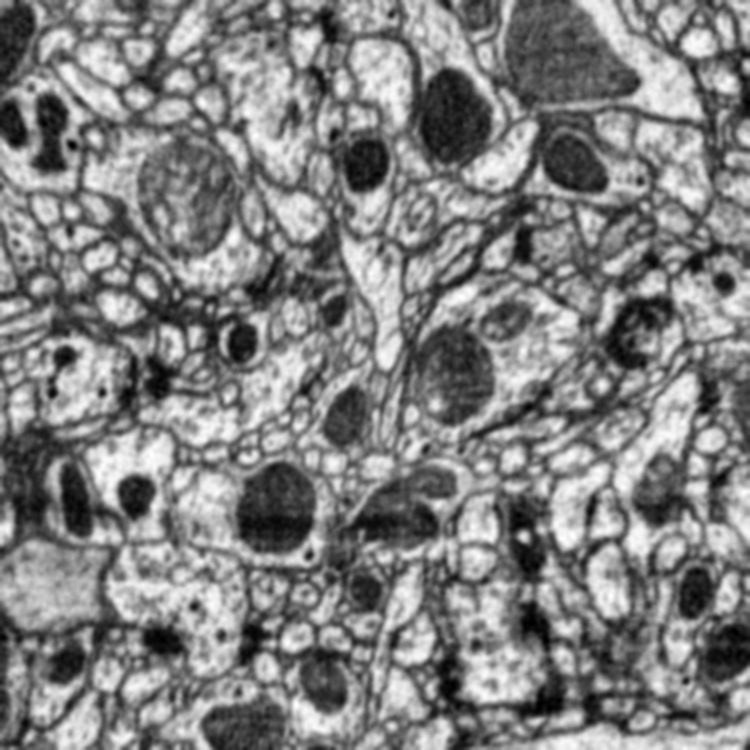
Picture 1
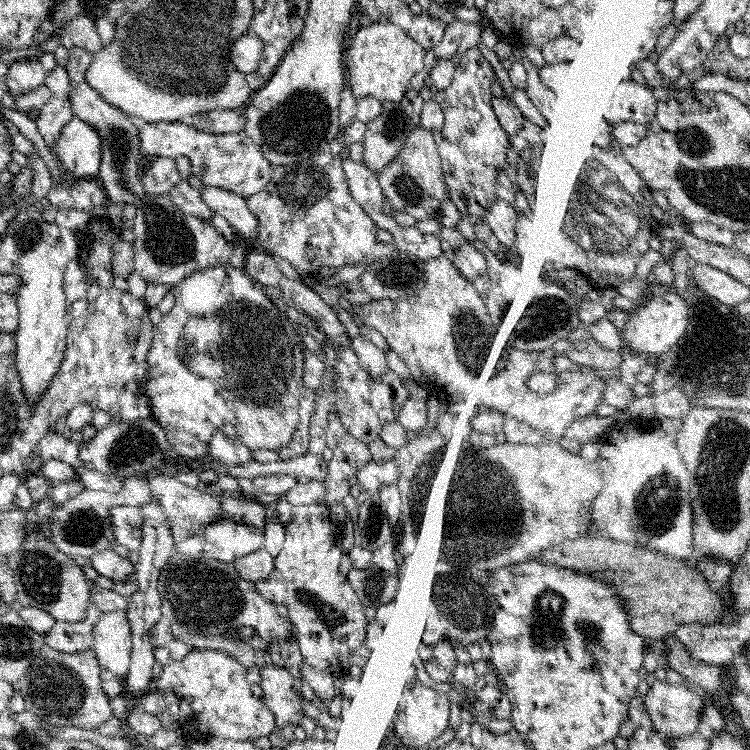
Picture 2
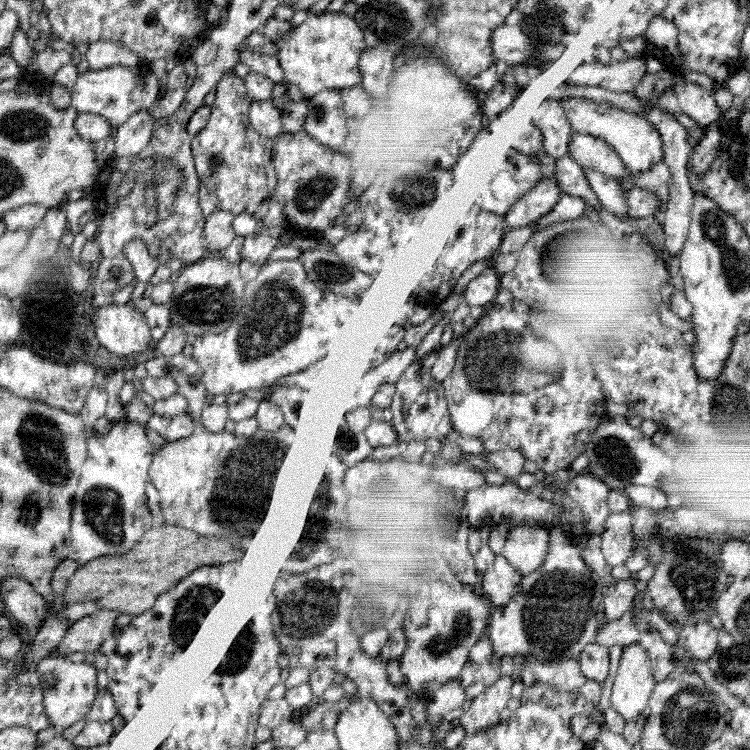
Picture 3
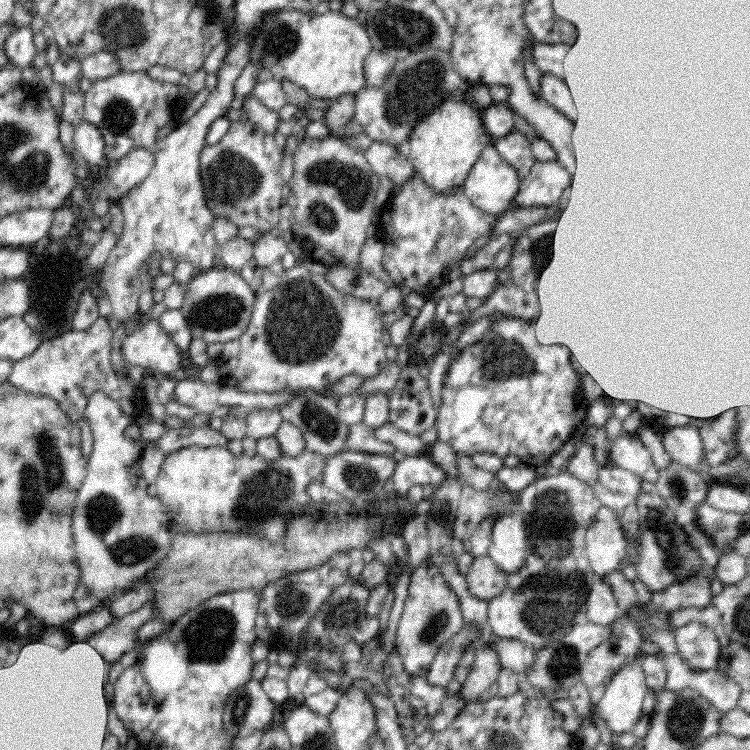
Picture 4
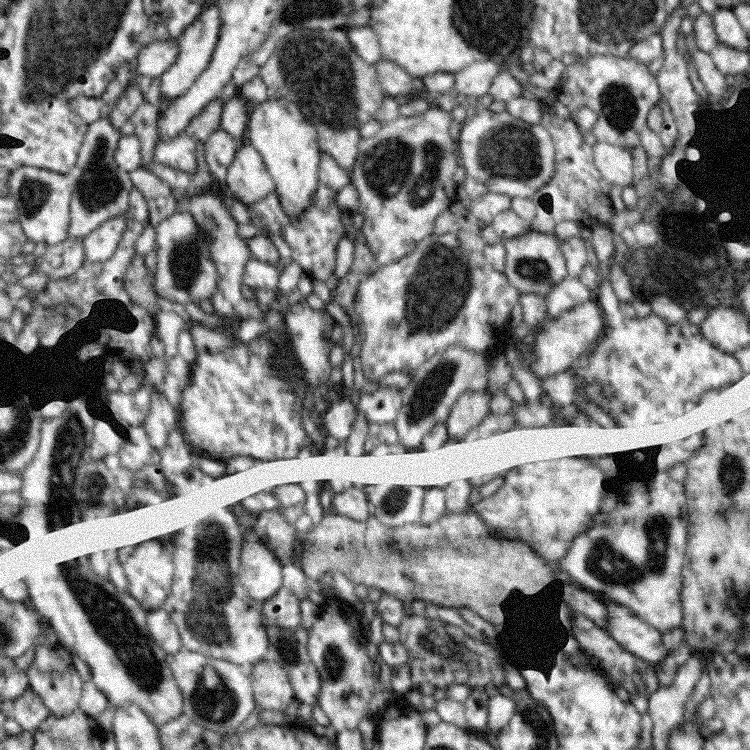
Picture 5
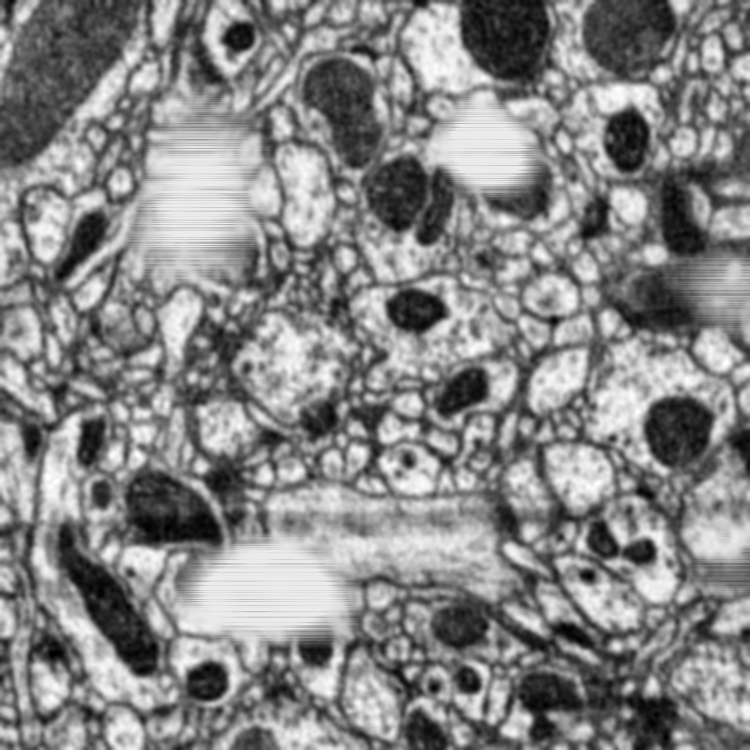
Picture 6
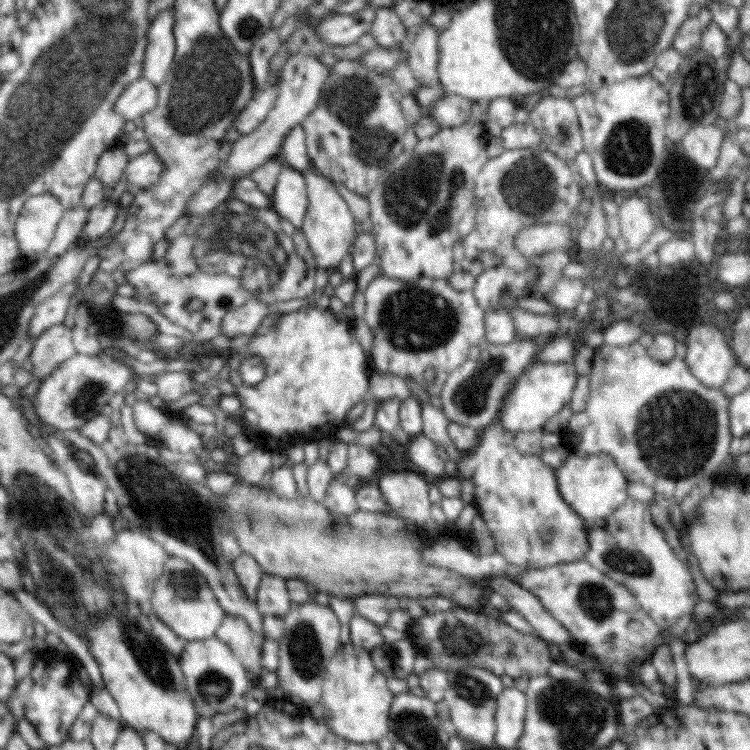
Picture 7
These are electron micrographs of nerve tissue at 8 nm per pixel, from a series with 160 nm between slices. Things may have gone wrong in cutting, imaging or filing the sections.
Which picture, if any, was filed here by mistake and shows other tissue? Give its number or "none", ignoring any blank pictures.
none

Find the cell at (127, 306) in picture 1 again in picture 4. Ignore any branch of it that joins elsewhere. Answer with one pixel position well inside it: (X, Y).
(149, 347)

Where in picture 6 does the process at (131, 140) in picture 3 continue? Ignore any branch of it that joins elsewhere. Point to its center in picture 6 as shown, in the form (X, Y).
(631, 205)

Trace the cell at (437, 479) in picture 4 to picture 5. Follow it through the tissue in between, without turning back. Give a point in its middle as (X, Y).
(354, 503)

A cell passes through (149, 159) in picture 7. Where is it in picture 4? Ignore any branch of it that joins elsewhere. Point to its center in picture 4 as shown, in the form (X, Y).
(549, 180)

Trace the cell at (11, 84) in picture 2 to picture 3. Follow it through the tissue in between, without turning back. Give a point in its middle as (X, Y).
(697, 102)

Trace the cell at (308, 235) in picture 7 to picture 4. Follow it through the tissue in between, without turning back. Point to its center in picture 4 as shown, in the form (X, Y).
(444, 146)

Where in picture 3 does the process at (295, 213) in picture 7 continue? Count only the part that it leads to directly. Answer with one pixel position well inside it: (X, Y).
(500, 183)

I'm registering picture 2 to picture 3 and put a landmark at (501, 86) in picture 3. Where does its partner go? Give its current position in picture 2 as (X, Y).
(230, 96)

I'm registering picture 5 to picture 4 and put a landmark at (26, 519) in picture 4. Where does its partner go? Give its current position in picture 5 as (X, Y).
(733, 527)

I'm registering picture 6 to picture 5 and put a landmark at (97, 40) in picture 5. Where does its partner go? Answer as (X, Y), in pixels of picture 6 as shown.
(96, 48)

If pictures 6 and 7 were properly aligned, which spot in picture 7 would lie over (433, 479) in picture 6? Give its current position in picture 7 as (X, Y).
(421, 499)

